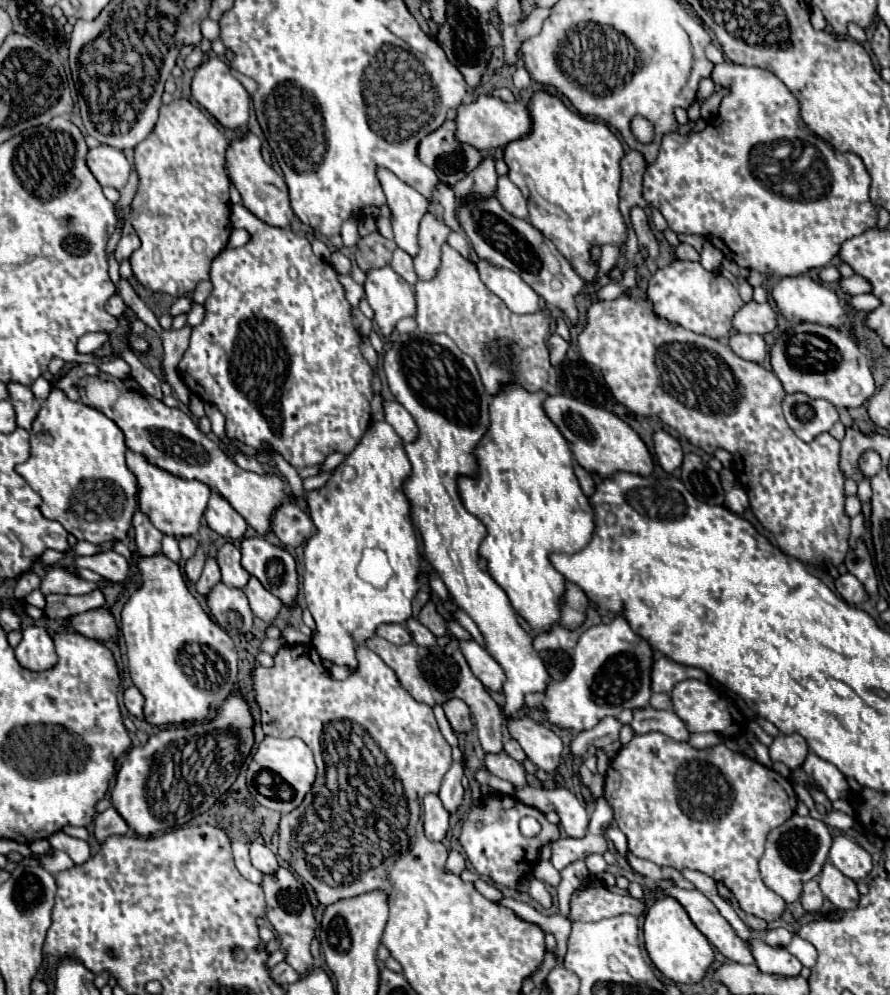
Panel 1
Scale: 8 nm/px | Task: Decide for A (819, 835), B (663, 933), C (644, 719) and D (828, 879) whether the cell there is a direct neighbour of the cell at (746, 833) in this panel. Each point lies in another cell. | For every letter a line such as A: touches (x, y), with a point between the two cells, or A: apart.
A: touches (761, 857)
B: apart
C: touches (663, 734)
D: apart

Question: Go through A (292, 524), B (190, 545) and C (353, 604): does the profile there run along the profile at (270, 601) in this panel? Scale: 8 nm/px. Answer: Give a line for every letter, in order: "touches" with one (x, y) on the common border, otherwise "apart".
A: apart
B: apart
C: apart

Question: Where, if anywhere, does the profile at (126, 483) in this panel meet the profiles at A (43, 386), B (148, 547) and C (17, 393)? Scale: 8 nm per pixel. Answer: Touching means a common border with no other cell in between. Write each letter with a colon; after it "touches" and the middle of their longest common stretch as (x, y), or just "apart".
A: touches (47, 395)
B: touches (132, 517)
C: touches (35, 416)

